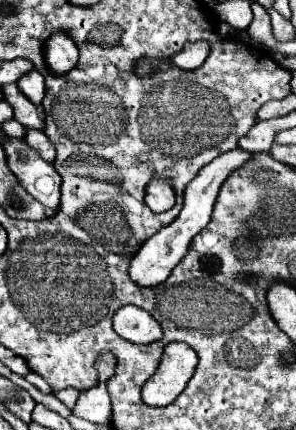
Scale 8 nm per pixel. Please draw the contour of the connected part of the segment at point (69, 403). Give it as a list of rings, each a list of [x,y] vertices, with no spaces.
[[[64,389],[64,391],[58,391],[56,393],[56,397],[68,407],[68,409],[72,409],[74,405],[76,405],[76,399],[78,399],[78,391],[76,389]]]

